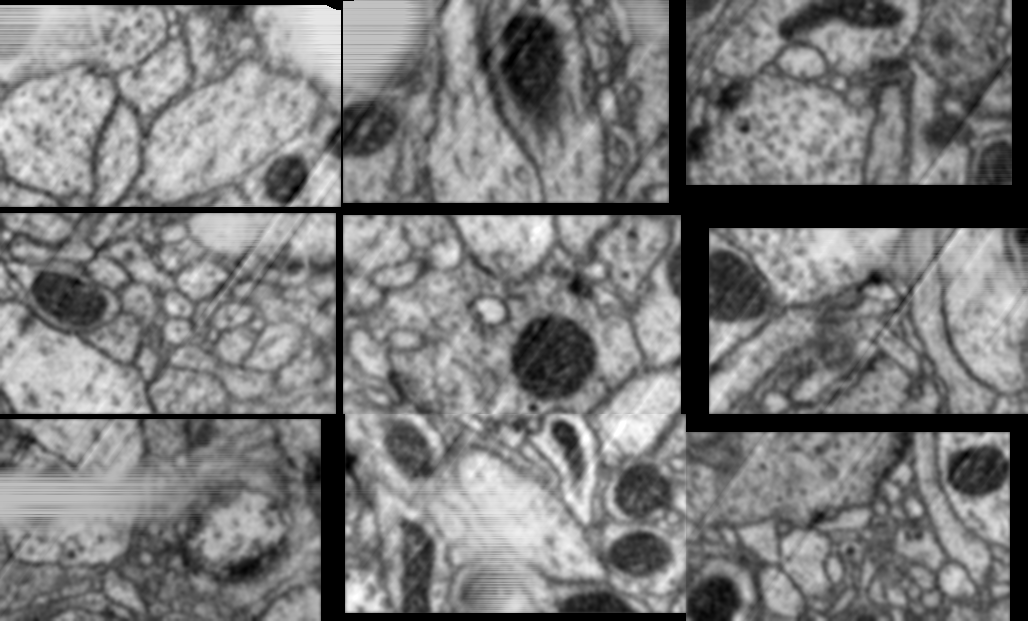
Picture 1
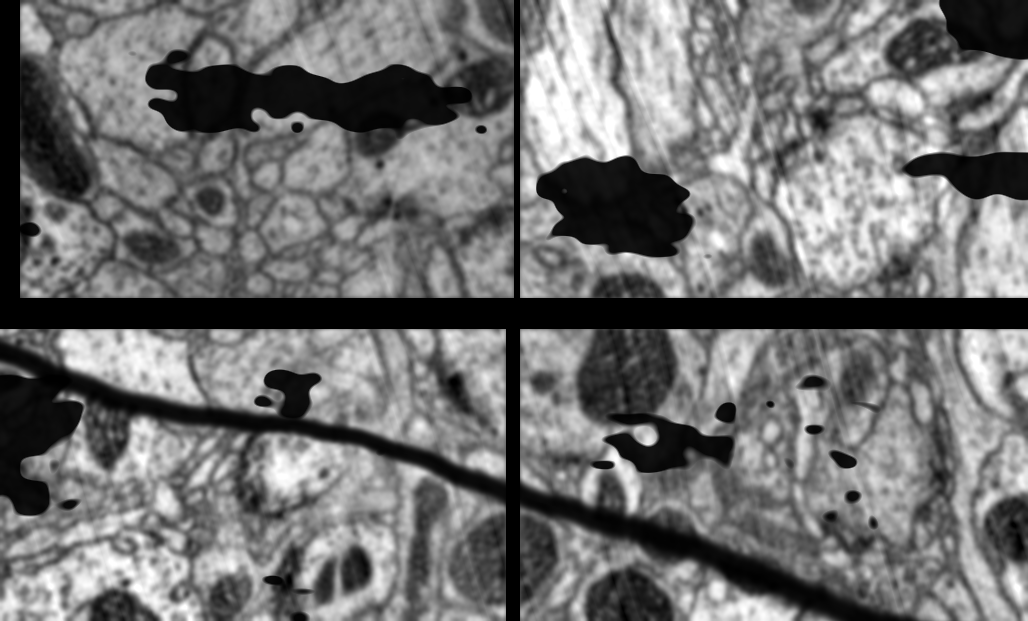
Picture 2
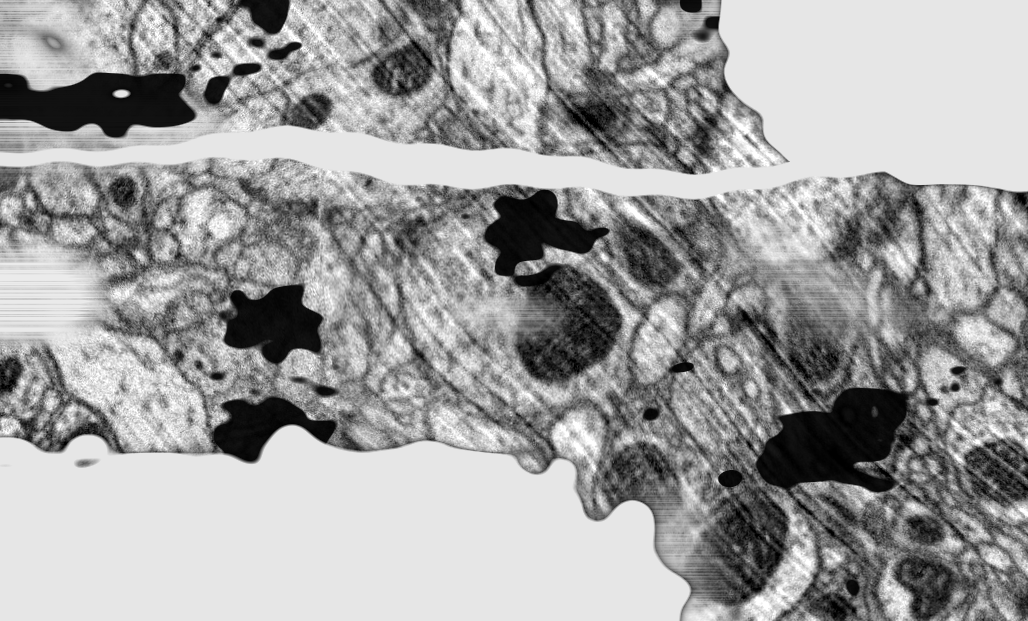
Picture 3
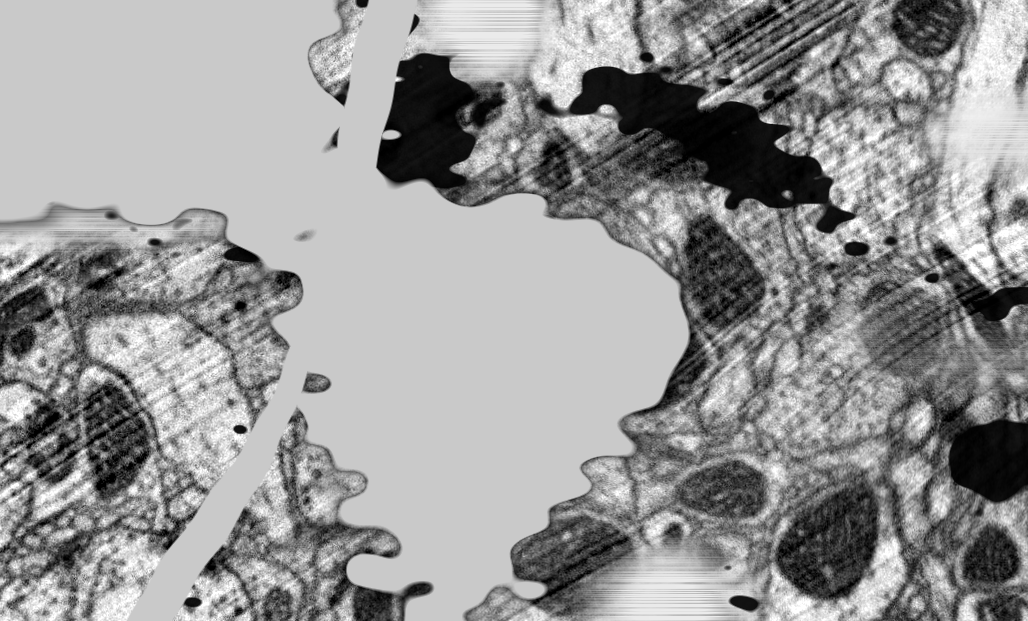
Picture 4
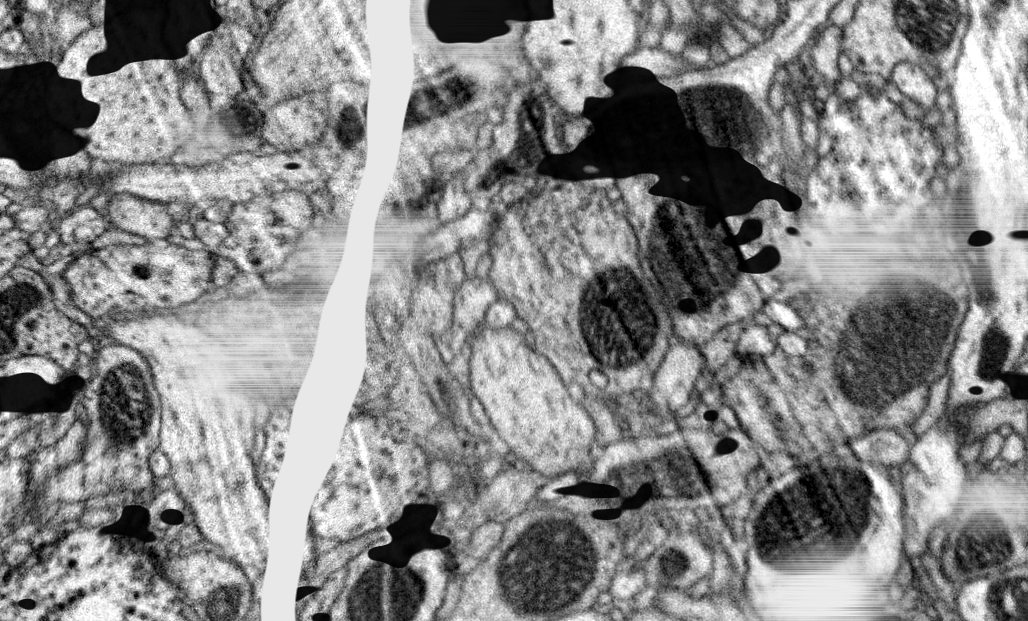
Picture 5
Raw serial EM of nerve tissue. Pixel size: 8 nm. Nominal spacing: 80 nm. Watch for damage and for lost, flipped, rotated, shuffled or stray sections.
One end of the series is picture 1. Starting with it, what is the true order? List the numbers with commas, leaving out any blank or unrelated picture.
1, 2, 3, 4, 5

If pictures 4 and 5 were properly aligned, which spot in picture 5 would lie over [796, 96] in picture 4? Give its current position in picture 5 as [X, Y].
[800, 78]

